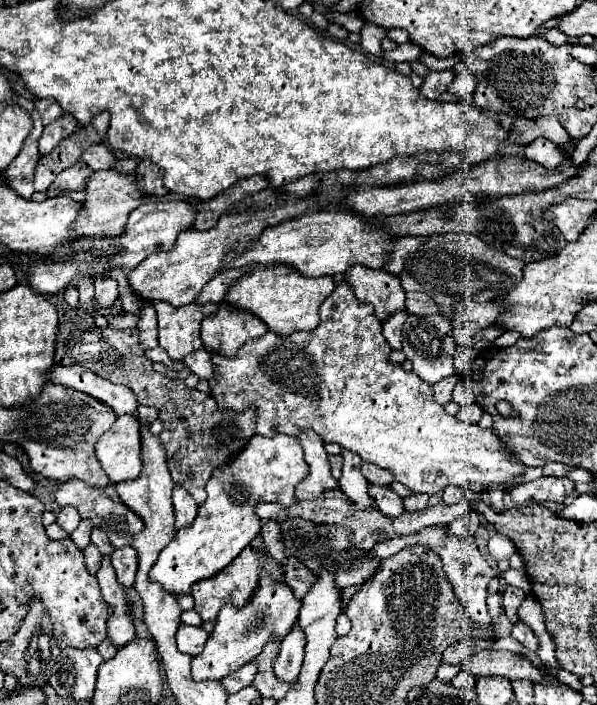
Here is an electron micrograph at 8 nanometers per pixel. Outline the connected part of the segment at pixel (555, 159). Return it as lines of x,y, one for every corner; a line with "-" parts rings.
538,138
538,140
530,142
530,144
524,148
524,156
526,156
528,160
534,160
534,162
542,164
542,166
548,168
548,170
556,170
558,164
566,158
566,156
558,150
558,146
556,146
554,142
550,142
550,140
546,140
546,138

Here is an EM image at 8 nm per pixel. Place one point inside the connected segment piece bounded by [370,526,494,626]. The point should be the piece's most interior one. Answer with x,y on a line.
465,566

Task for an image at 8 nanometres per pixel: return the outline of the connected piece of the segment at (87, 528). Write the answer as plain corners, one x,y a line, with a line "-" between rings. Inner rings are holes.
82,520
80,522
80,526
72,532
72,540
74,540
74,544
80,548
80,550
84,550
88,544
90,544
90,532
92,532
92,520

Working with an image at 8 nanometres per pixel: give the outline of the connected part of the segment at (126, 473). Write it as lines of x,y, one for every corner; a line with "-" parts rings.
134,414
116,418
114,426
104,432
94,444
96,458
110,478
110,482
122,482
138,478
142,470
140,462
140,424

